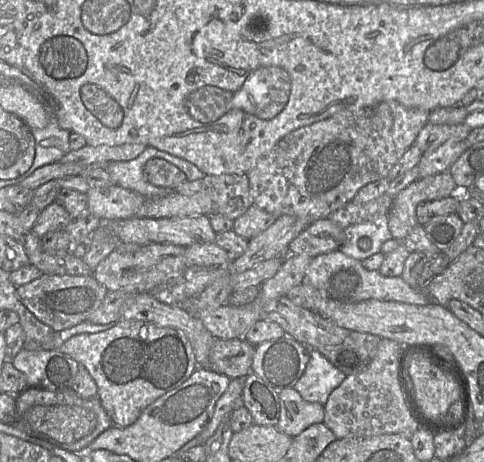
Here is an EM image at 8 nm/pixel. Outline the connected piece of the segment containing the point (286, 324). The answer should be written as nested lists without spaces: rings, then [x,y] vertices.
[[[286,297],[281,298],[276,307],[265,314],[265,319],[277,323],[285,334],[304,344],[309,349],[319,350],[330,363],[346,376],[364,370],[375,357],[381,337],[365,332],[351,331],[336,325],[319,314],[296,306]]]

